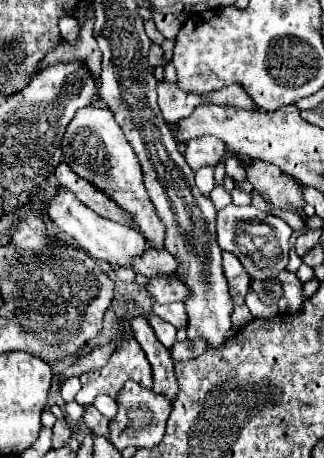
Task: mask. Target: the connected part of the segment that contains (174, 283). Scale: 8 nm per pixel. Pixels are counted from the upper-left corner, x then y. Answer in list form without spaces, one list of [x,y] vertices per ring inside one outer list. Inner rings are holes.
[[[172,274],[152,276],[150,284],[146,286],[146,290],[156,298],[158,304],[186,302],[186,298],[190,296],[190,288],[184,282],[172,278]]]

